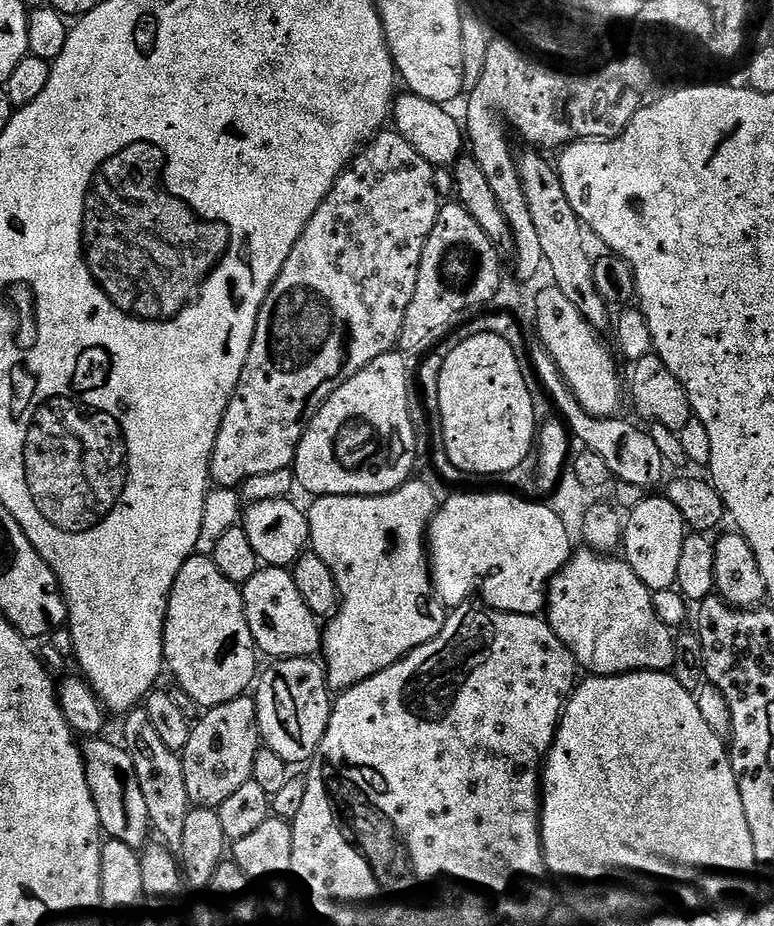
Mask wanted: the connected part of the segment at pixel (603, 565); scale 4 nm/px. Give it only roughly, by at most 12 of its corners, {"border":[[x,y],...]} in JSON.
{"border":[[573,551],[548,625],[593,676],[668,672],[676,636],[622,558]]}

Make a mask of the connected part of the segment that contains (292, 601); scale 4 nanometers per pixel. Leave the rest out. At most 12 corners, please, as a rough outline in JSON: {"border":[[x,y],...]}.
{"border":[[288,568],[242,585],[246,622],[268,658],[315,657],[322,624]]}

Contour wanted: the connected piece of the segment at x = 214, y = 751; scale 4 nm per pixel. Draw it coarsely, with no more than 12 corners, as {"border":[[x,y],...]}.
{"border":[[256,701],[203,713],[182,750],[196,806],[218,806],[253,779]]}

